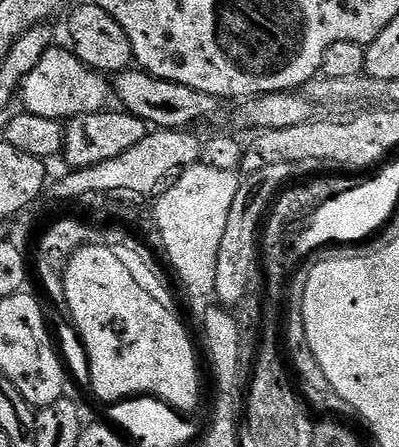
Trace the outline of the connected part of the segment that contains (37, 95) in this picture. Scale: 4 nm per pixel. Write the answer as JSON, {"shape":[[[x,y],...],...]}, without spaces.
{"shape":[[[54,46],[39,58],[39,66],[35,66],[35,70],[31,70],[21,83],[19,100],[25,103],[22,104],[24,111],[39,114],[39,118],[68,122],[74,116],[102,111],[108,105],[105,103],[111,100],[111,88],[102,73],[82,64],[68,47]]]}

